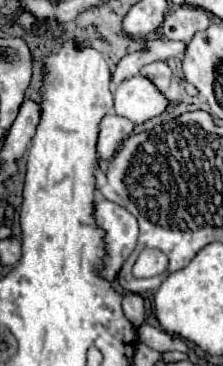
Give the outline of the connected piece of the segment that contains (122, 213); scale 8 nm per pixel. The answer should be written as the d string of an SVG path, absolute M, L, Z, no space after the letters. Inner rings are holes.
M106 199L96 201L96 221L106 231L104 243L108 255L104 257L102 277L114 279L118 267L122 267L122 263L136 247L138 223L124 207L118 207L116 203Z

